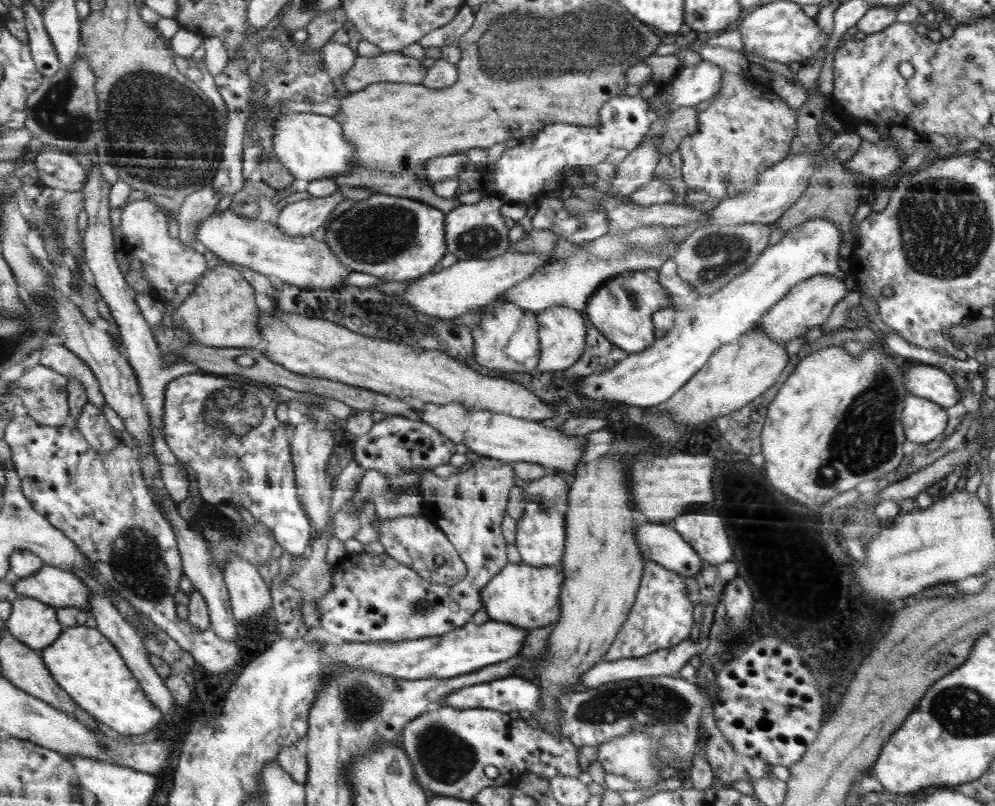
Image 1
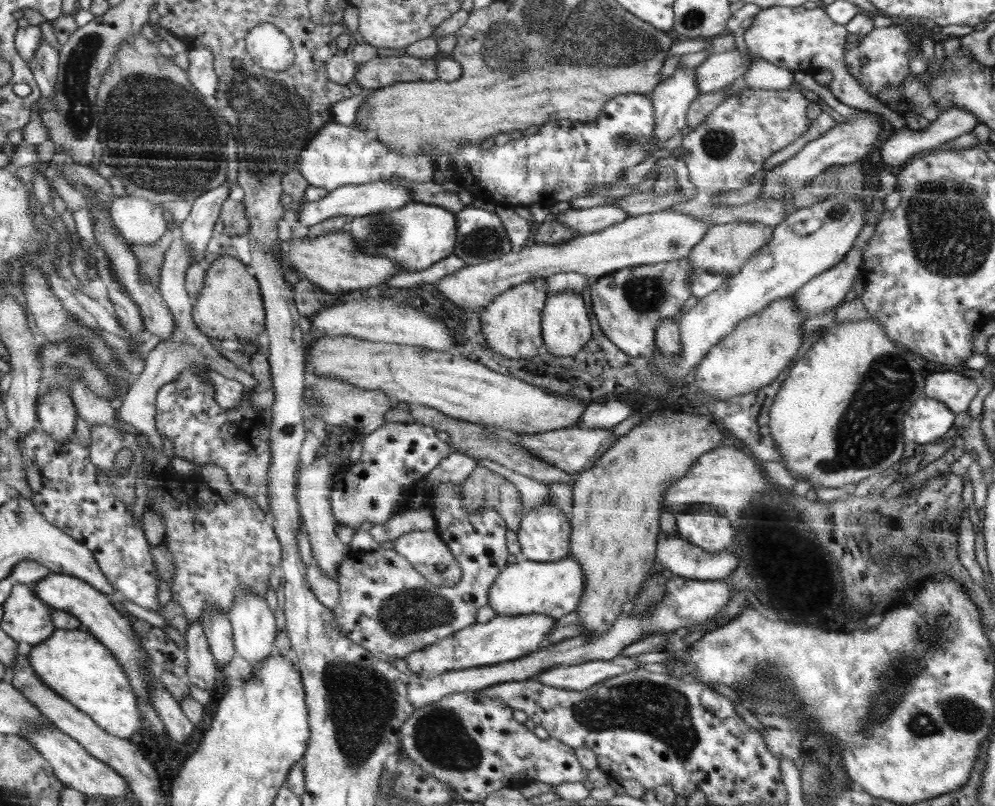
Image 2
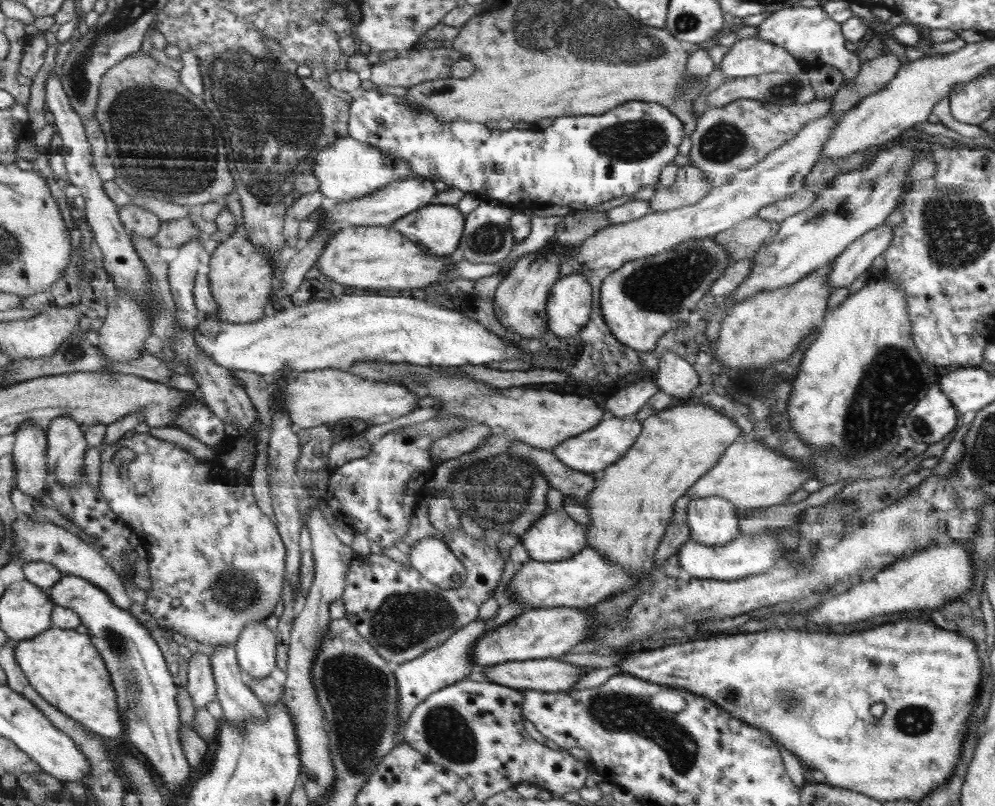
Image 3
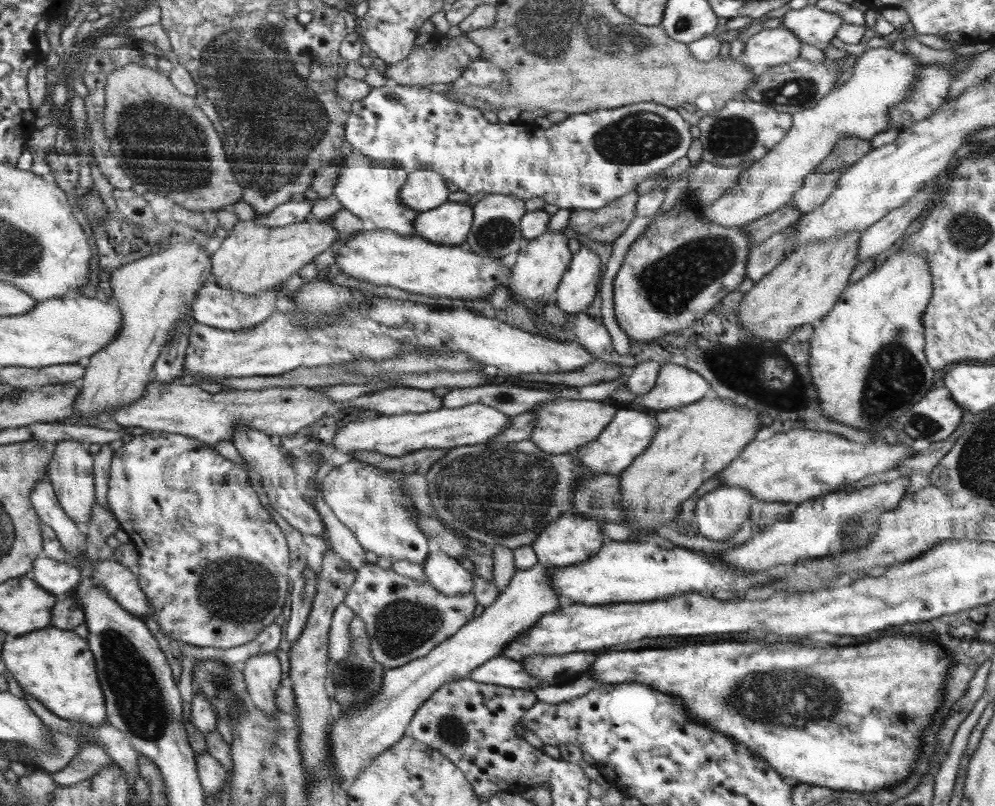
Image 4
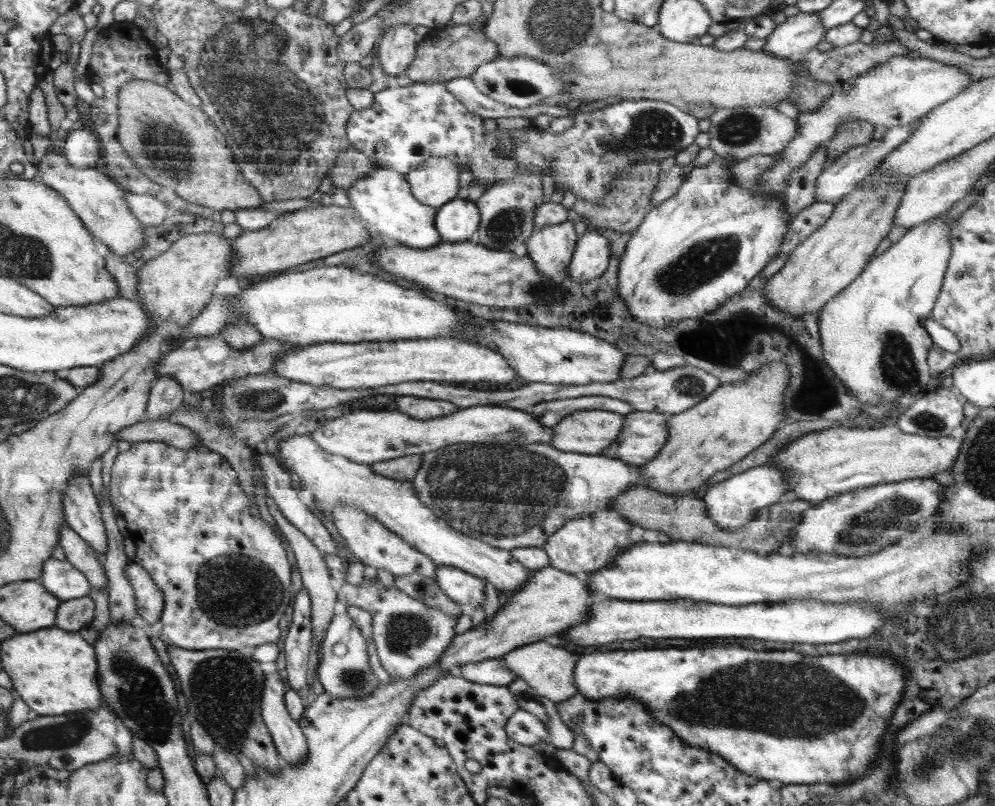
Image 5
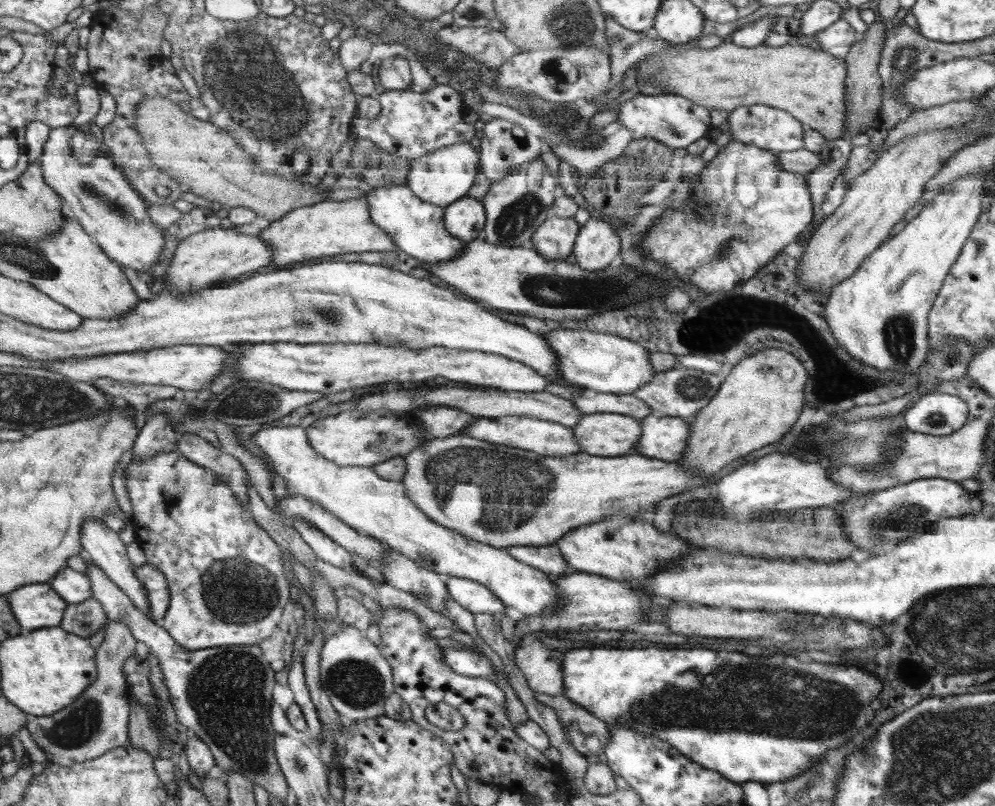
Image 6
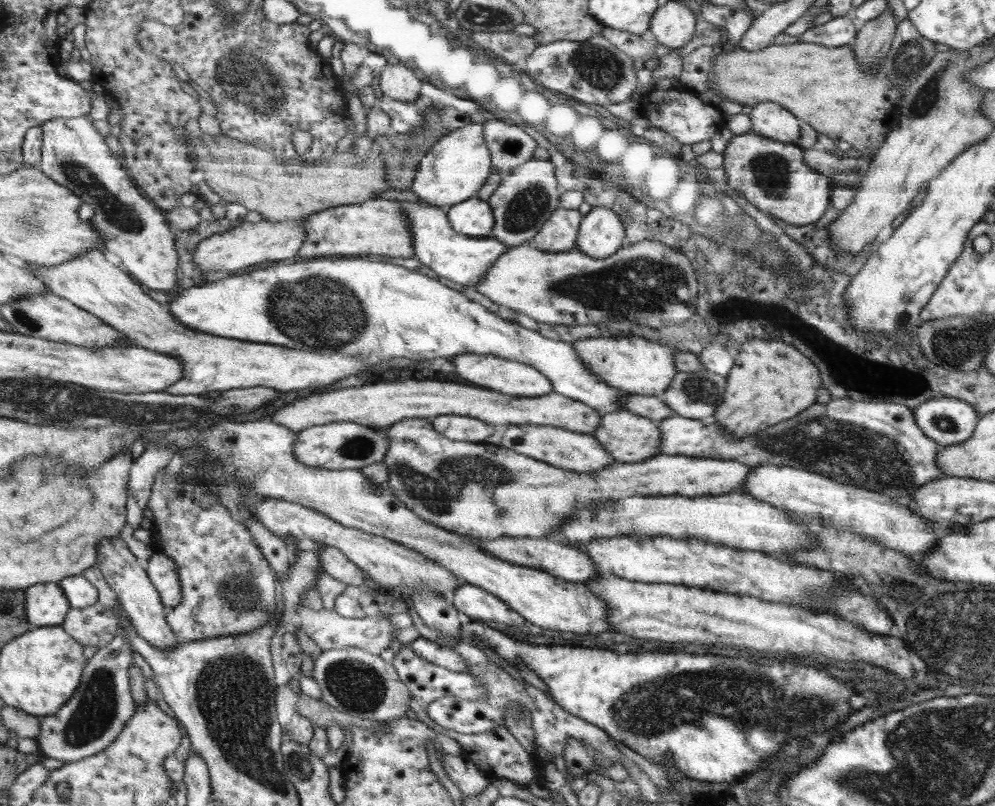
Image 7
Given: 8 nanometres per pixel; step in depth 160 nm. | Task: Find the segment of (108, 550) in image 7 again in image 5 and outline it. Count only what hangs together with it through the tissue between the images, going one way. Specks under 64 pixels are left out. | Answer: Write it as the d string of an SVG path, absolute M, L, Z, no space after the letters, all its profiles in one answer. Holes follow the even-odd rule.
M78 475L70 482L64 492L64 511L65 522L104 557L107 551L106 529L88 476Z

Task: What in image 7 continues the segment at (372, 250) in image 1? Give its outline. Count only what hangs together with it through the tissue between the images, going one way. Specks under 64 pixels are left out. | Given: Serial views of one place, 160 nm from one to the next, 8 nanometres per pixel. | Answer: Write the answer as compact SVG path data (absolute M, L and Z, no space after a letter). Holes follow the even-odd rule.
M480 197L451 205L448 212L452 228L465 236L489 237L496 226L494 208Z

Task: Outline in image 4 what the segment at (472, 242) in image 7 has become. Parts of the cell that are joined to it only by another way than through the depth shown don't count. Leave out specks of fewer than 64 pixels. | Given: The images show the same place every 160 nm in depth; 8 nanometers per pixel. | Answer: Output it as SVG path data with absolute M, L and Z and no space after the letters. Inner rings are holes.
M347 149L344 156L336 164L340 164L340 176L333 188L333 195L340 201L344 209L348 209L352 214L359 216L362 220L371 220L378 230L392 230L400 236L417 236L414 233L414 219L420 216L420 210L411 210L401 202L401 193L403 191L406 179L404 169L387 164L378 164L376 161L362 156L362 154Z

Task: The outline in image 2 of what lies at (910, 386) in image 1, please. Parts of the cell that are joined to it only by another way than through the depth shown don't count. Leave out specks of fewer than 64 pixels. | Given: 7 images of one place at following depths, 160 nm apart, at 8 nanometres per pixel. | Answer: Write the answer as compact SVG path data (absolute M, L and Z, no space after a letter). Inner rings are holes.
M953 371L930 374L927 380L924 395L943 402L955 413L966 411L979 390L976 380Z

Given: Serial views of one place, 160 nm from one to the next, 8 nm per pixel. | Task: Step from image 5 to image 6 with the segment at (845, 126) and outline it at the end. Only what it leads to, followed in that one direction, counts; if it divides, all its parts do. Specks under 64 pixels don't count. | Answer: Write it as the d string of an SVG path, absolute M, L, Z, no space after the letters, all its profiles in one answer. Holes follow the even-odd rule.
M877 20L858 37L858 40L850 46L848 55L845 57L847 65L847 108L849 108L849 131L845 138L854 137L860 132L865 132L870 127L877 127L879 110L881 109L882 79L878 74L878 63L880 62L880 51L884 41L888 38L884 27L885 21Z

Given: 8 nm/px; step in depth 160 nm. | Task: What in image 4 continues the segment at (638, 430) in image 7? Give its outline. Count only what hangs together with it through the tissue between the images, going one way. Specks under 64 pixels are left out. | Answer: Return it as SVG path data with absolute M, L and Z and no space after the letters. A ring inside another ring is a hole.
M553 398L533 406L534 429L529 439L548 453L564 454L584 447L600 438L600 434L615 418L618 407L604 405L602 401Z

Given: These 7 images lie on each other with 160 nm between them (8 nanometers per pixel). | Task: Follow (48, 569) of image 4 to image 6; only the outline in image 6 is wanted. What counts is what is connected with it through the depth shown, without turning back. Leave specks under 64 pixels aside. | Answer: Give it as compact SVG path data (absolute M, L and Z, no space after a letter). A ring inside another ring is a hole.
M66 568L50 584L69 605L92 598L92 584L82 572Z

